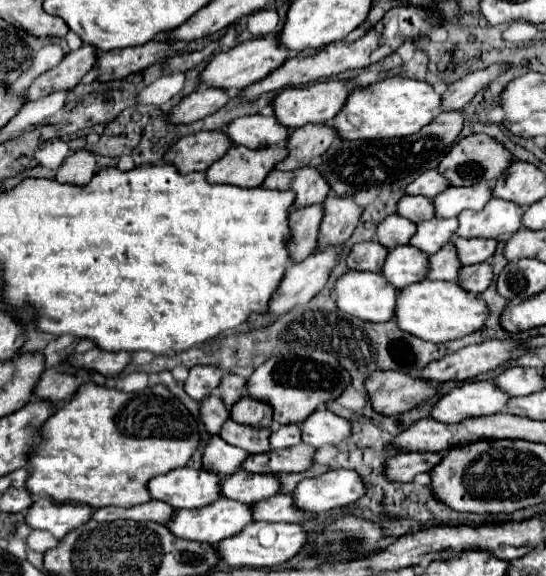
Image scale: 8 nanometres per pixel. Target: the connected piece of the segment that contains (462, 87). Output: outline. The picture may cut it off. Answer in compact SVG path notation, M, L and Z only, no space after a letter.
M491 66L485 70L471 72L465 78L449 84L447 92L441 96L441 110L445 110L445 112L463 110L465 104L471 102L473 94L477 94L477 90L481 90L481 86L485 86L485 82L491 82L501 70L505 70L505 66Z

